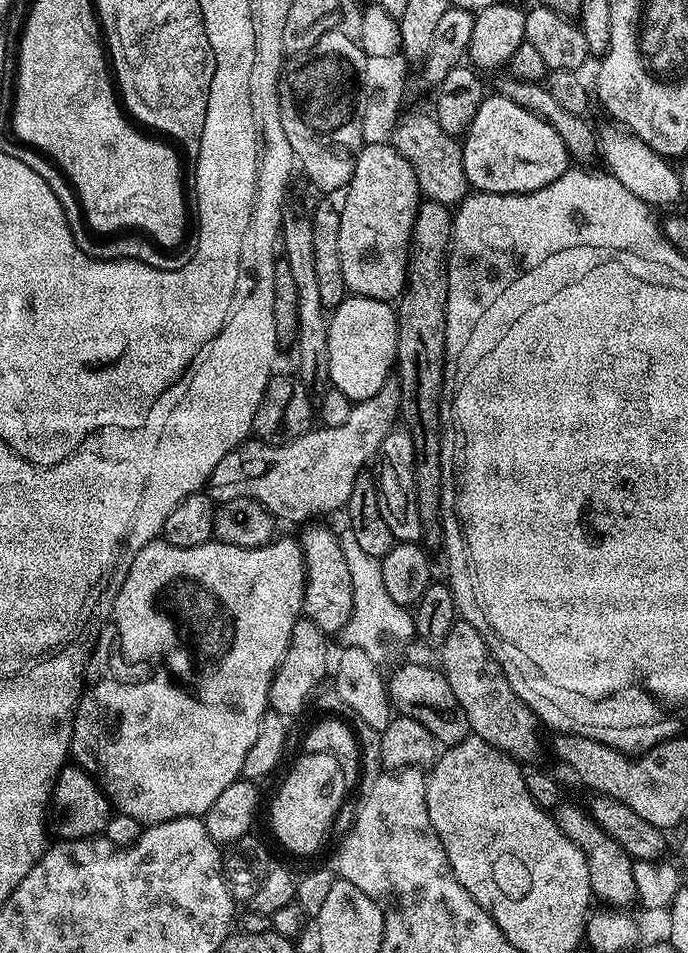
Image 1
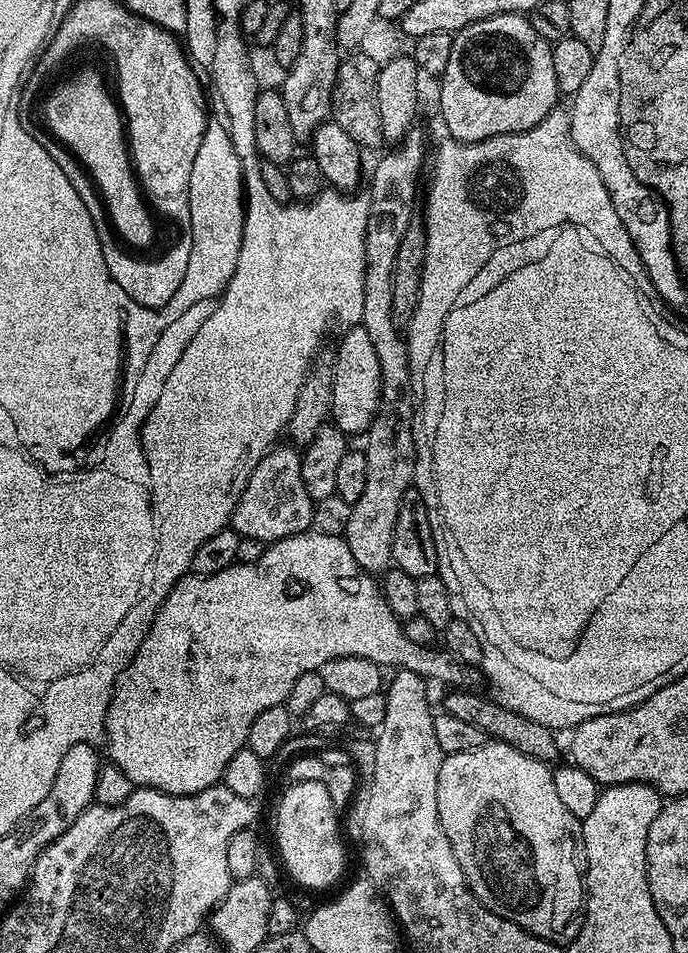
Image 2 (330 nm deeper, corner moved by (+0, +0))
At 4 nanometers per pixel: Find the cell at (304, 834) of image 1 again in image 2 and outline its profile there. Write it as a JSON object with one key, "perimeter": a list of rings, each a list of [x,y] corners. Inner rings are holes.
{"perimeter":[[[292,782],[287,785],[289,788],[280,796],[280,805],[276,808],[276,844],[280,847],[280,856],[284,859],[284,868],[304,888],[328,888],[344,872],[344,844],[340,841],[340,824],[336,821],[338,810],[330,798],[330,790],[322,786],[322,782]]]}

